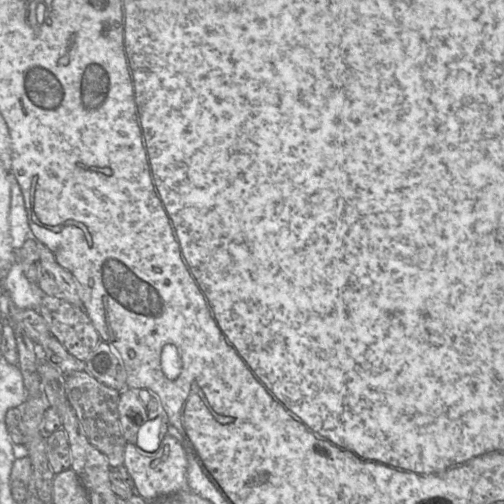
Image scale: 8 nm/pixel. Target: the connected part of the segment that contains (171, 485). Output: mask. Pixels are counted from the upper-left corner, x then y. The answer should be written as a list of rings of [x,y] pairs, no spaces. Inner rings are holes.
[[[170,424],[166,434],[162,439],[160,447],[154,452],[144,452],[132,443],[127,443],[124,450],[124,465],[135,483],[135,493],[140,495],[146,501],[154,500],[161,496],[167,496],[178,491],[188,490],[187,483],[187,461],[188,461],[188,444],[178,432],[178,430]]]

